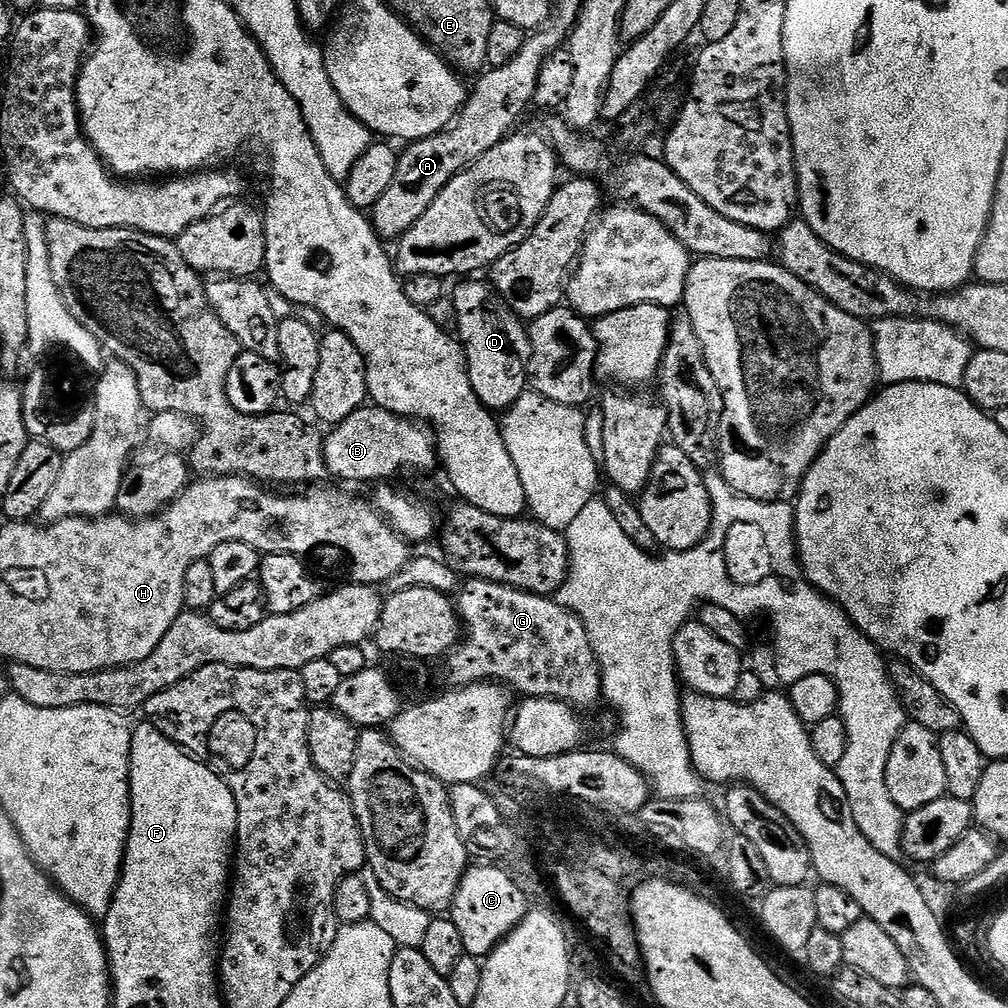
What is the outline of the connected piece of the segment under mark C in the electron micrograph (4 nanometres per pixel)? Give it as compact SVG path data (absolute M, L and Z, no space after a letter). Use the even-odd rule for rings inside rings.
M469 867L460 880L450 909L450 918L462 934L465 953L477 958L487 958L523 922L530 911L529 897L520 891L504 868L493 867Z

